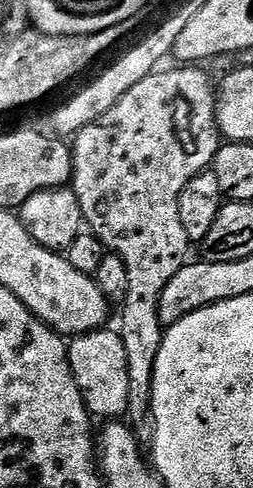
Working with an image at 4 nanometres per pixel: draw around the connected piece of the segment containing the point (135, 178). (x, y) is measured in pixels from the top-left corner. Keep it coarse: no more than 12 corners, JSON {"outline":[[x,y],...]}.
{"outline":[[199,66],[141,78],[73,137],[83,223],[129,274],[130,427],[155,437],[181,190],[221,147]]}

